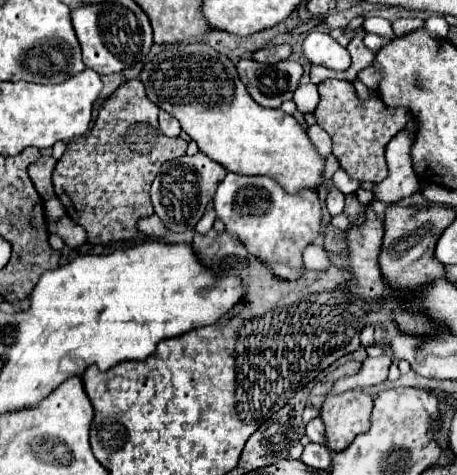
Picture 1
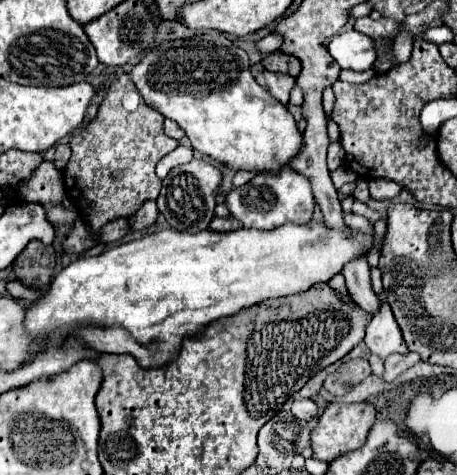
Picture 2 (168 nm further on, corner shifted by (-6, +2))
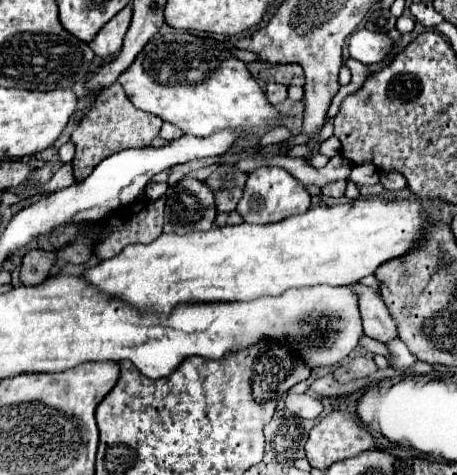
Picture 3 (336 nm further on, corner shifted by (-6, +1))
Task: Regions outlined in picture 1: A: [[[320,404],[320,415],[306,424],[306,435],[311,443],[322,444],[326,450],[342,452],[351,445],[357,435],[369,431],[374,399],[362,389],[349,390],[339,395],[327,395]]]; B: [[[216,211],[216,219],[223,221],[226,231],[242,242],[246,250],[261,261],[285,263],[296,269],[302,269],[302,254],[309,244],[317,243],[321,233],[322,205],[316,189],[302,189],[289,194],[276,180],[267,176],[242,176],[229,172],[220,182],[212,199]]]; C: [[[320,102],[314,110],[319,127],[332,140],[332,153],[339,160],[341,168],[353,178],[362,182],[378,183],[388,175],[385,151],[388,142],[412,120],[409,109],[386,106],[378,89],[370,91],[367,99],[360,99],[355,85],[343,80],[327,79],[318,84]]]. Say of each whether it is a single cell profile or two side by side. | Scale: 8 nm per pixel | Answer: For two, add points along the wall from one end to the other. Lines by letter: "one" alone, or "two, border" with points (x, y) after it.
A: two, border (319, 416), (324, 428), (324, 444)
B: one
C: one

